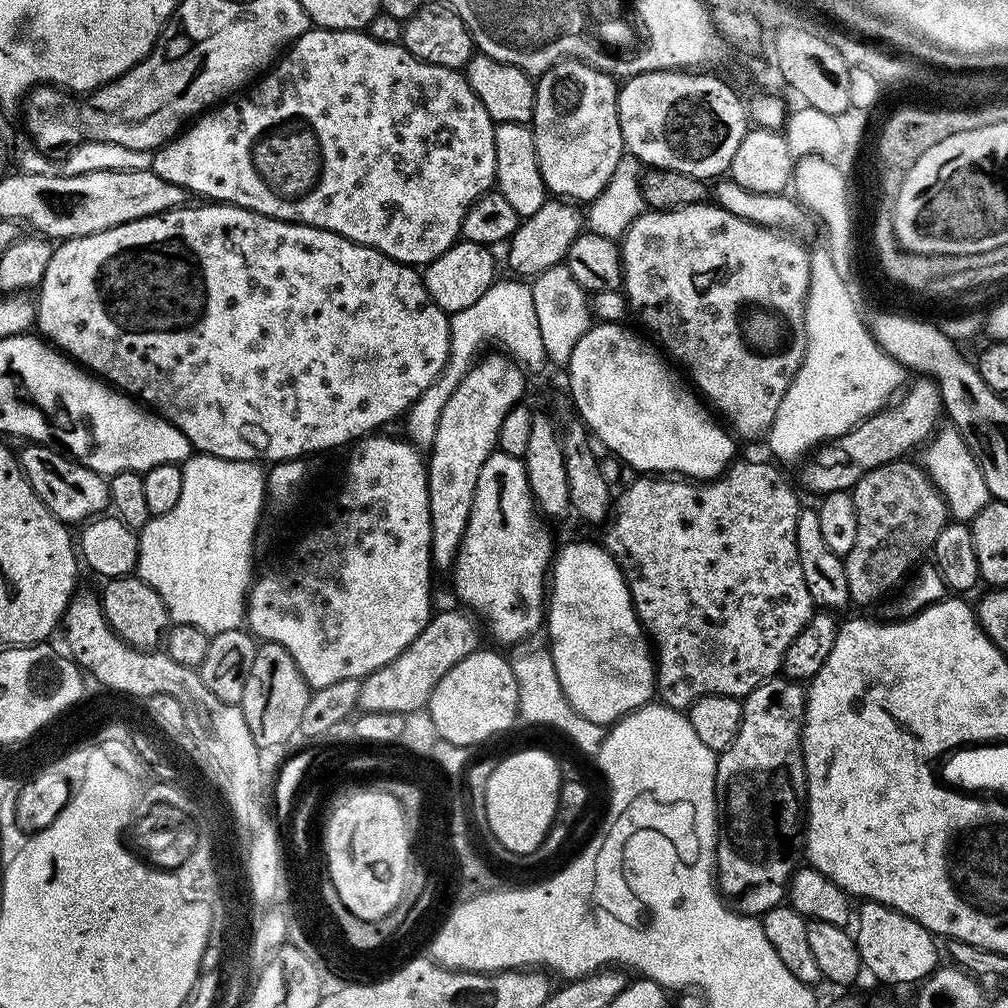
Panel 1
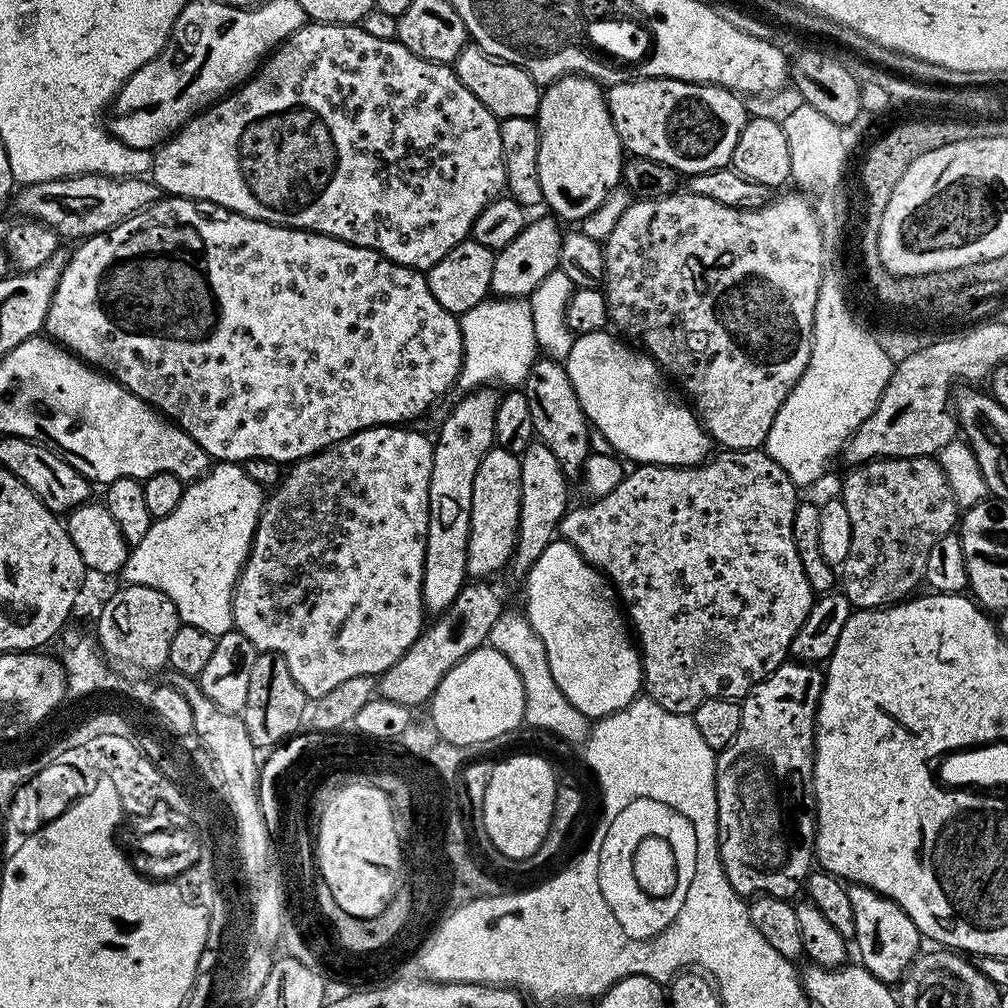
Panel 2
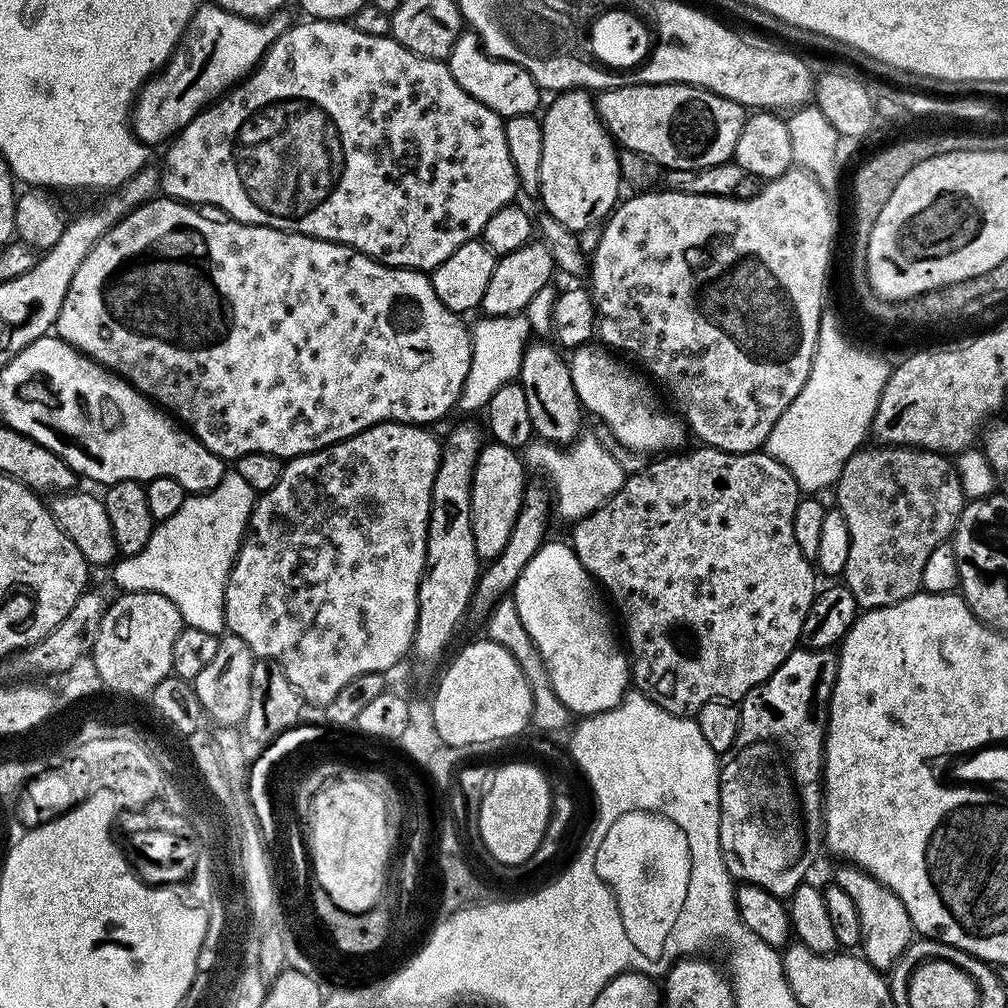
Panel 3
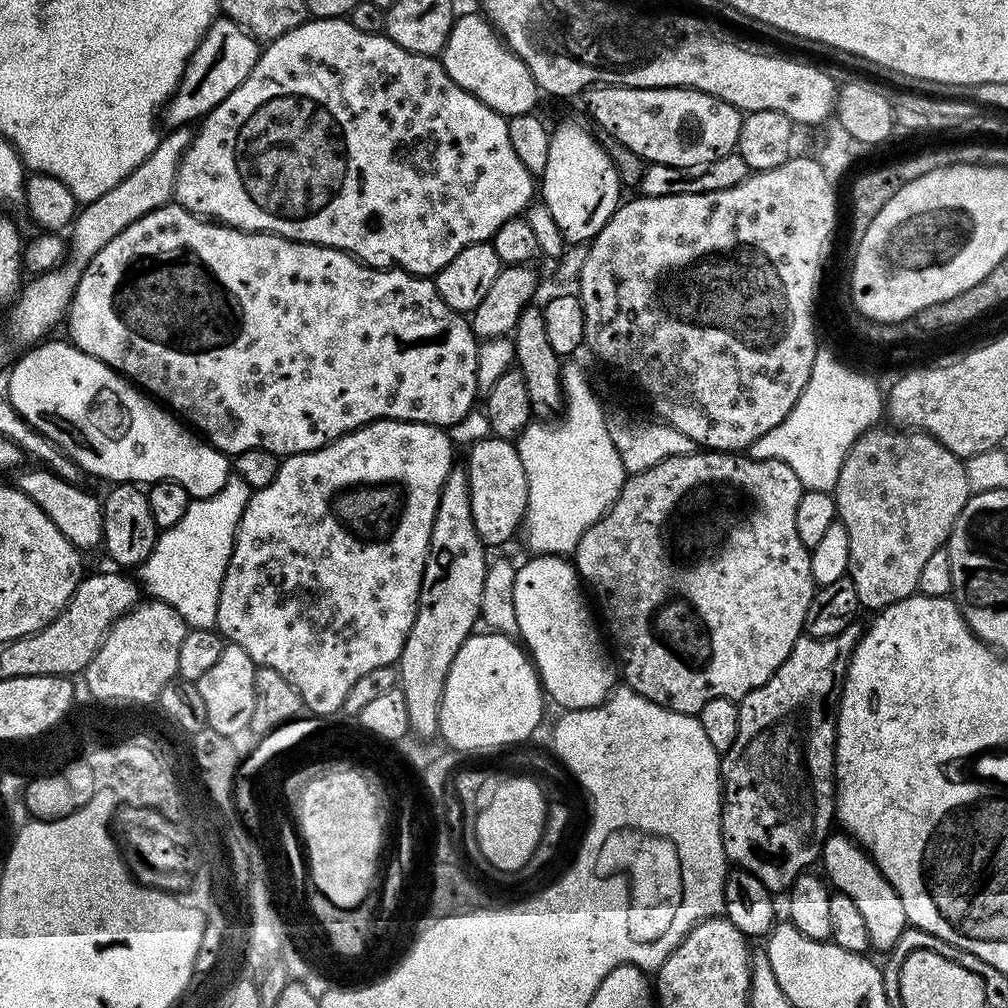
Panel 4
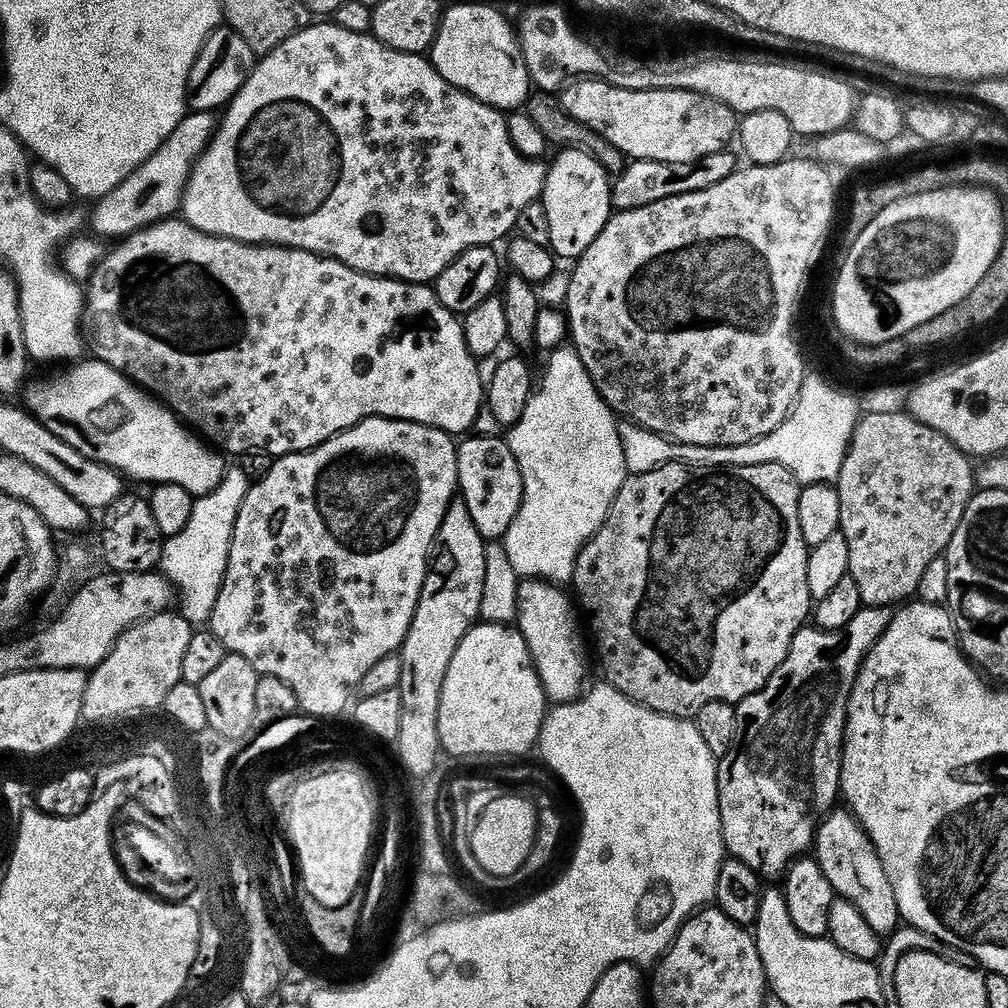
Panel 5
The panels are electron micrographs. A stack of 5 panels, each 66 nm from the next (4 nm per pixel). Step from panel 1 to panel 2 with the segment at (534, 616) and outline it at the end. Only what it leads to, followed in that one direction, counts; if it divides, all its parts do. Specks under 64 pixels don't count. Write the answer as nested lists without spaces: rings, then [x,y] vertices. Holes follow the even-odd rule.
[[[493,446],[486,458],[482,458],[478,474],[474,474],[474,502],[468,539],[469,577],[492,578],[501,570],[507,569],[512,551],[516,549],[519,518],[520,461],[513,452]]]

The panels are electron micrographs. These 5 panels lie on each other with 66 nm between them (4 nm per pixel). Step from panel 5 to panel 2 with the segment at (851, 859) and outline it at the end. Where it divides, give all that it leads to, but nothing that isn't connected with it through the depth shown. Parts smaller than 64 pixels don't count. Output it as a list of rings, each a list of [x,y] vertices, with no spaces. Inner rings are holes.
[[[848,884],[847,890],[850,906],[854,906],[854,948],[860,951],[859,963],[882,983],[895,985],[904,979],[904,973],[915,965],[916,957],[921,955],[922,937],[918,926],[910,922],[906,910],[885,896],[879,896],[873,888]]]

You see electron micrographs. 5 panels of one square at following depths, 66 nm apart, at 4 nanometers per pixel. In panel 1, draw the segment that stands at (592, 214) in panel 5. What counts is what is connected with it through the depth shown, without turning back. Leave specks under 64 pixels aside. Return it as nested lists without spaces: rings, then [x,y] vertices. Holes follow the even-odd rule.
[[[566,59],[550,70],[539,73],[535,86],[536,105],[532,111],[530,127],[544,184],[553,197],[565,202],[594,201],[610,182],[619,160],[626,155],[618,122],[617,81],[608,73],[591,68],[589,64],[583,64],[580,60]]]

